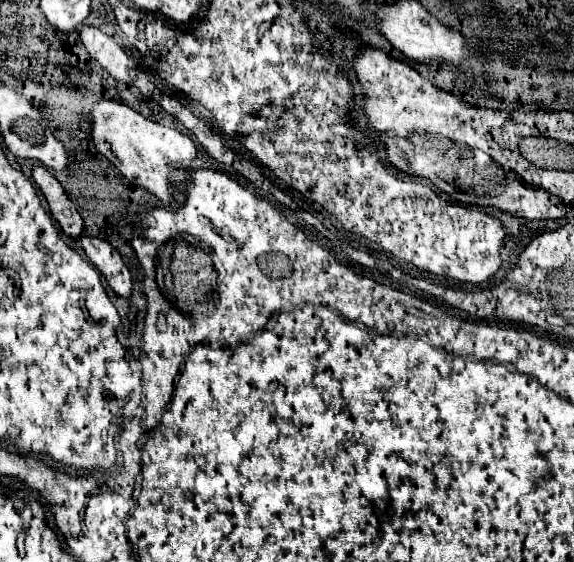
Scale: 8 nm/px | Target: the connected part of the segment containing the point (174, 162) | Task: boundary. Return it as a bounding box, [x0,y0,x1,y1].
[91,102,197,204]

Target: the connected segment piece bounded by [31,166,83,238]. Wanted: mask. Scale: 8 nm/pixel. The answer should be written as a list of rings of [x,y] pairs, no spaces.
[[[43,166],[33,168],[31,176],[33,176],[35,184],[41,188],[41,192],[43,192],[43,196],[45,196],[45,200],[49,204],[49,212],[57,220],[57,224],[61,226],[61,230],[67,236],[79,238],[81,232],[83,232],[83,220],[81,220],[75,204],[71,202],[71,198],[61,188],[61,184]]]

